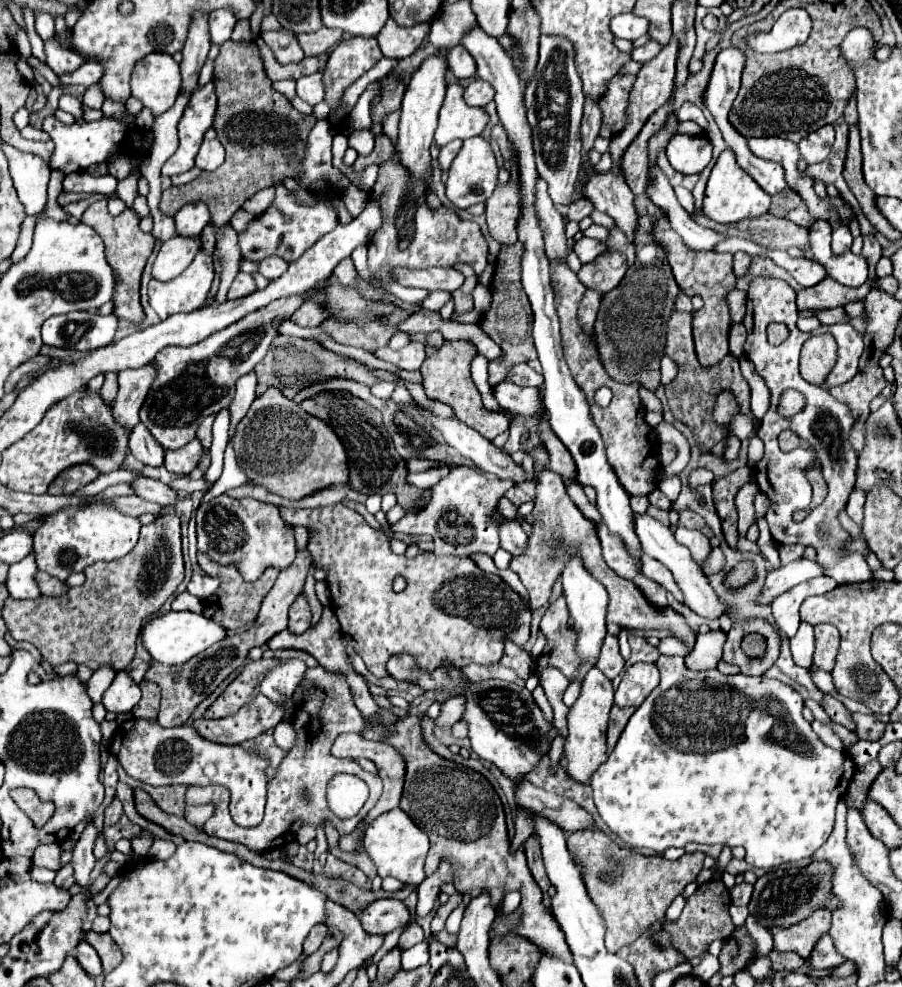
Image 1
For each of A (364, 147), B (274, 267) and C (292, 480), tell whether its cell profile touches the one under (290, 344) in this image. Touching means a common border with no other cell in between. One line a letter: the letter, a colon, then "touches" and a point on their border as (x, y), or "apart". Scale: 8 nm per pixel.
A: apart
B: apart
C: touches (279, 390)

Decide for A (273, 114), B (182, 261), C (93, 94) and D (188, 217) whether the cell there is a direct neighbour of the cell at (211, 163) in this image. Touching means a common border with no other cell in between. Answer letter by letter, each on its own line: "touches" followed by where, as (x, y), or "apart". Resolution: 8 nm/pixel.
A: touches (224, 152)
B: apart
C: apart
D: apart

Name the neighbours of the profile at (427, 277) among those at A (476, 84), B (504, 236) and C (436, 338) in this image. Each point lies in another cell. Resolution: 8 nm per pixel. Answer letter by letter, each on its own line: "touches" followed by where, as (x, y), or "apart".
A: apart
B: apart
C: apart

